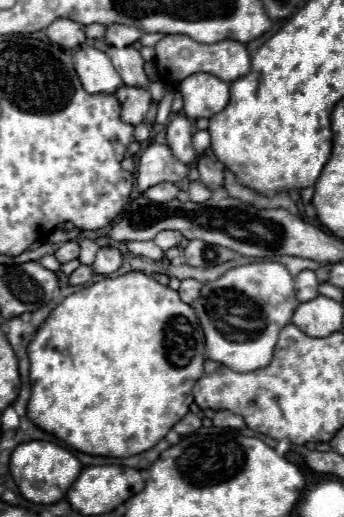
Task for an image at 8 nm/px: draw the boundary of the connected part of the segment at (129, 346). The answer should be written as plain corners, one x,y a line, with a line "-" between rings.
130,271
120,277
104,277
96,281
92,287
86,287
78,293
68,295
44,321
44,325
38,329
36,337
28,345
28,359
30,359
30,381
32,381
32,395
28,401
28,417
32,423
36,423
40,429
56,435
62,439
68,447
90,453
90,455
104,455
104,457
132,457
138,455
150,447
154,447
160,439
166,437
166,433
188,413
188,407
192,405
192,387
196,381
204,375
204,333
198,323
198,317
190,305
186,305
178,293
166,285
160,285
152,277

